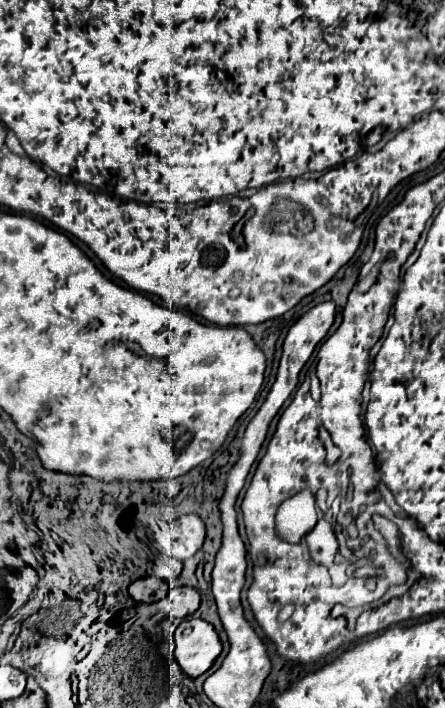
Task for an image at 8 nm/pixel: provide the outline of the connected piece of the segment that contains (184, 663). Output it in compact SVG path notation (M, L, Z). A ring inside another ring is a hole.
M190 618L182 622L176 628L174 642L176 660L184 674L188 674L190 678L198 678L200 674L204 674L212 666L216 656L222 652L222 644L216 630L204 620ZM184 628L192 628L192 632L188 636L182 636Z

